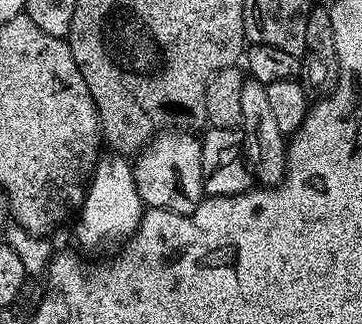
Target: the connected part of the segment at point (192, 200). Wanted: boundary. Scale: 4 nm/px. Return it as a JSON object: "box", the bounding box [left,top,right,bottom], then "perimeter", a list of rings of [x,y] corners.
{"box":[133,129,202,215],"perimeter":[[[167,129],[154,136],[133,160],[134,180],[147,208],[191,215],[202,203],[202,144],[182,129]]]}

